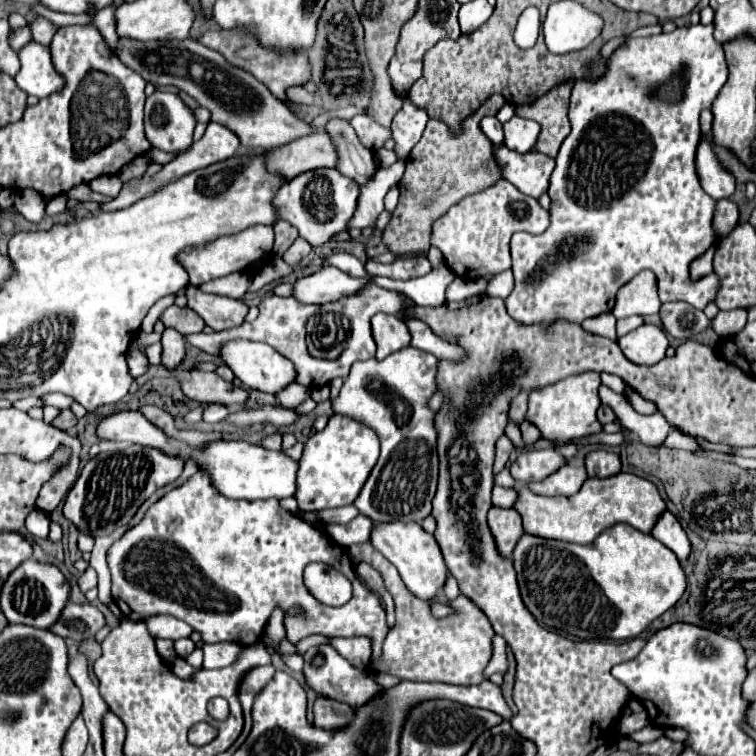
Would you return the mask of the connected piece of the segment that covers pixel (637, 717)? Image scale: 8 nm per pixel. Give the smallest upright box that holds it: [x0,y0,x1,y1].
[618,711,648,735]

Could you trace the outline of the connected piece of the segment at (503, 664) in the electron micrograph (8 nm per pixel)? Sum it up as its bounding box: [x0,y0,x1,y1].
[484,635,508,677]

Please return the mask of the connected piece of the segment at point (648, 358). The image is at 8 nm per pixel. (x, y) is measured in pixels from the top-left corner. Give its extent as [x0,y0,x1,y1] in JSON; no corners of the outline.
[618,325,668,365]

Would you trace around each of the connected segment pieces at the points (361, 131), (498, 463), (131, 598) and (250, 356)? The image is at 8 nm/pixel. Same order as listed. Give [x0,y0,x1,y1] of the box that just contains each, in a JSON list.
[[350,113,390,151],[494,435,518,471],[108,471,388,657],[220,339,296,393]]

